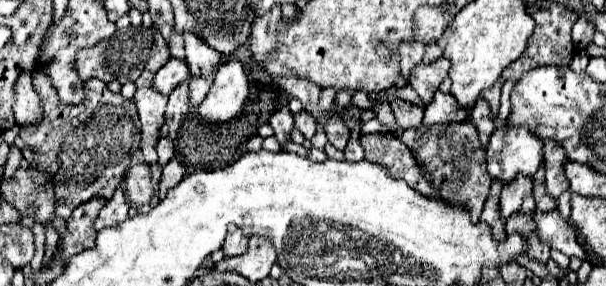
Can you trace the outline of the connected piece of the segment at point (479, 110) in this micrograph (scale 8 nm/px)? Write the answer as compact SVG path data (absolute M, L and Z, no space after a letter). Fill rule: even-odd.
M478 97L478 101L470 107L470 121L476 125L478 129L478 137L480 137L480 143L482 147L488 145L488 139L494 131L494 121L492 121L492 115L490 115L490 107L486 103L486 99Z

